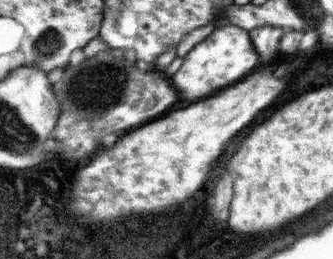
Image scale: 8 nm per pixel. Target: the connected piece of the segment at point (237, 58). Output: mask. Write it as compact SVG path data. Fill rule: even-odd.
M230 24L222 29L214 29L202 42L195 45L184 57L183 64L172 76L172 83L180 91L180 99L184 101L200 101L216 91L238 83L259 68L259 52L255 50L251 36L244 28Z

